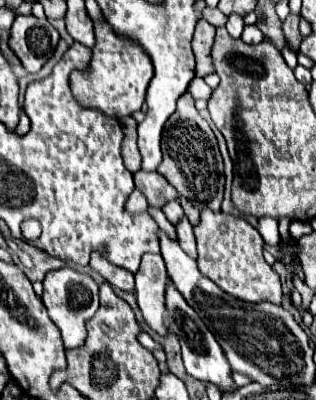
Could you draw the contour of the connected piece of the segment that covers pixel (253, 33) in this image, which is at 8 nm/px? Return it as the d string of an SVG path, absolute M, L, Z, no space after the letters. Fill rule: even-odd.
M246 25L240 39L242 39L244 43L248 43L248 45L258 45L258 43L264 41L264 35L262 35L262 31L260 31L256 25Z

